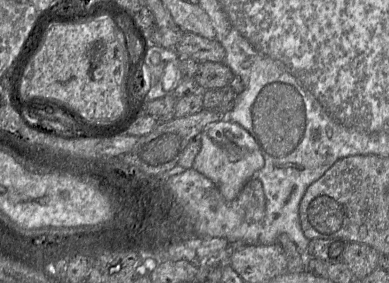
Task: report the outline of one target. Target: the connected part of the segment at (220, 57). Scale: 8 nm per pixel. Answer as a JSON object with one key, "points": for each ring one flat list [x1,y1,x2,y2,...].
{"points":[[183,33,175,45,180,58,191,58,198,62,224,62,225,50,216,39,208,39,195,33]]}

